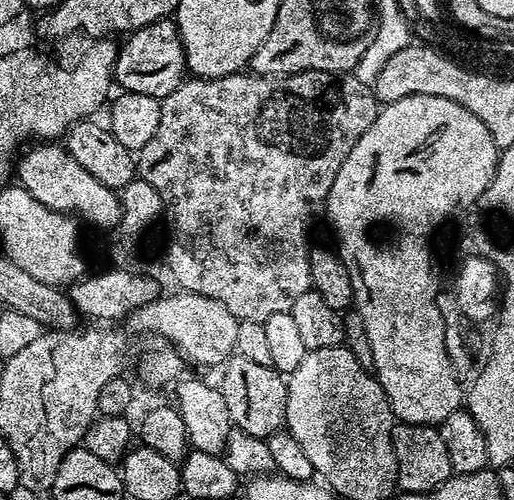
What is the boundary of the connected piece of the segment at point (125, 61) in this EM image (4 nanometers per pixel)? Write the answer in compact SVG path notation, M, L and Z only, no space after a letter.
M172 19L156 20L147 26L128 33L129 40L117 50L117 61L113 63L113 79L118 89L135 94L150 95L161 101L171 94L186 79L185 46L181 41L181 31Z

